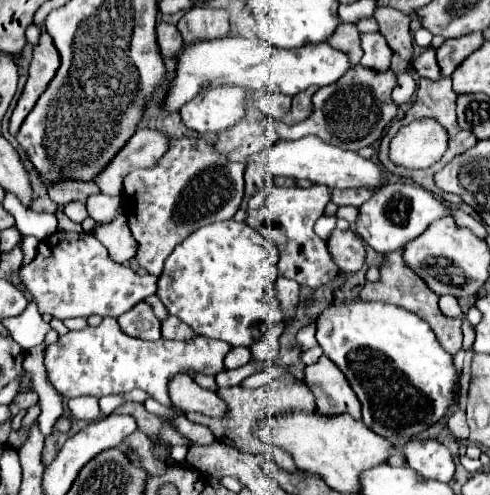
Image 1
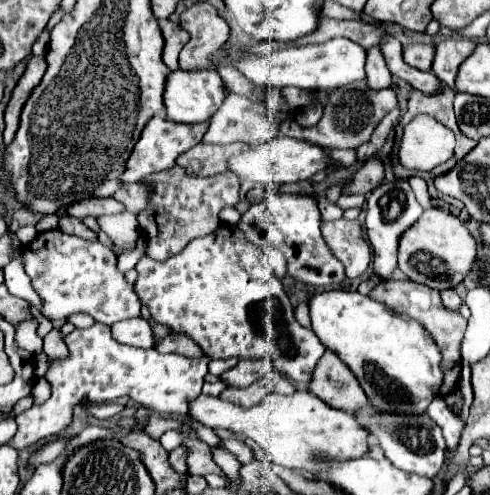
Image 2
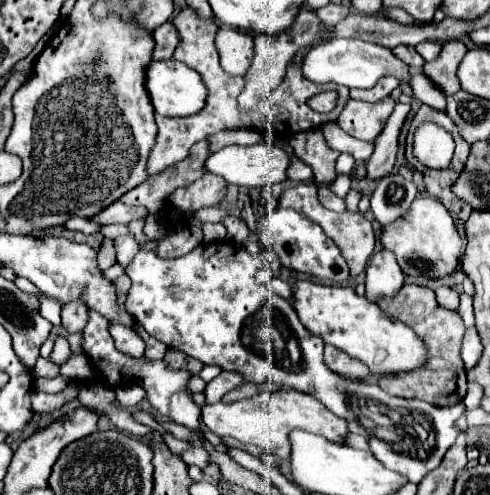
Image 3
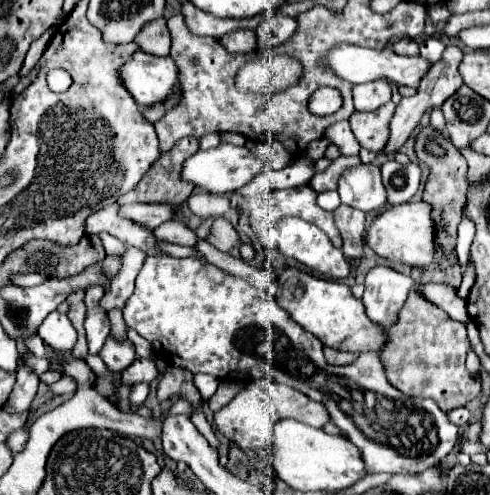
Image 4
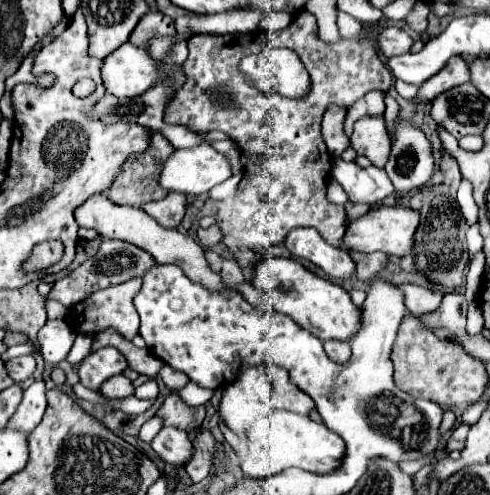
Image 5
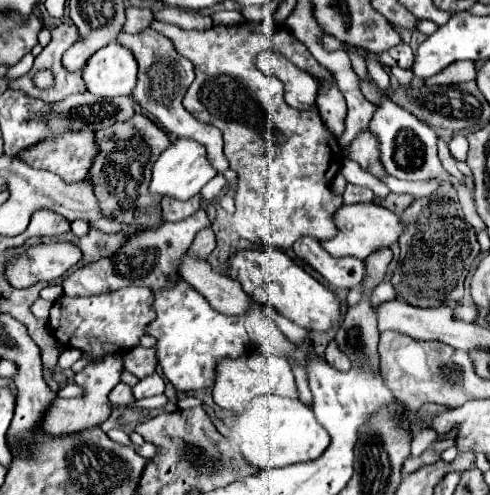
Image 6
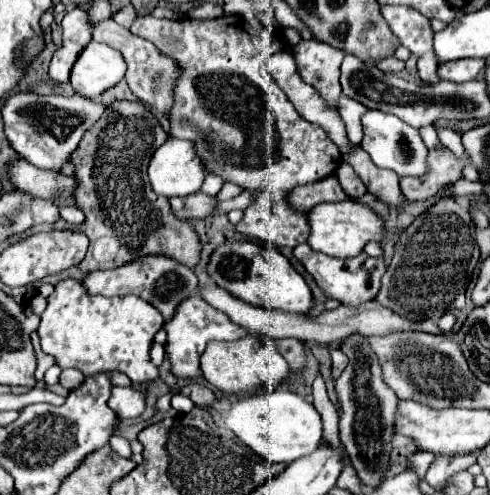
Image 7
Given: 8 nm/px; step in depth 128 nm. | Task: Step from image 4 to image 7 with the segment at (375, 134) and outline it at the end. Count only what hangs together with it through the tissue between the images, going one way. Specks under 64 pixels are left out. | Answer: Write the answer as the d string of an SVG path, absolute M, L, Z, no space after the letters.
M356 144L346 154L344 162L348 162L356 170L360 180L366 184L368 192L374 194L378 200L382 200L394 208L404 204L404 196L400 192L400 178L396 176L396 172L388 172L388 170L374 166L370 156L362 150L360 144Z

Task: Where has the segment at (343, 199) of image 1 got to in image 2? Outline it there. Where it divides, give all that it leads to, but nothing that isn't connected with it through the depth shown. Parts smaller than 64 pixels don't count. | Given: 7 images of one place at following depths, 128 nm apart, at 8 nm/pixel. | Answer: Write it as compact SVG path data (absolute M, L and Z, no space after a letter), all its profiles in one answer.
M374 158L374 160L368 160L360 170L358 174L354 176L354 182L346 184L342 188L342 194L368 194L372 192L384 178L384 164L380 158Z

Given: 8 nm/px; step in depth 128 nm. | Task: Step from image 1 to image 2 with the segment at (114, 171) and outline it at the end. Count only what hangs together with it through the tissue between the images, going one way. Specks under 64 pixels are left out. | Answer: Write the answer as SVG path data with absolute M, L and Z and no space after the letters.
M156 114L146 124L144 132L140 134L140 138L126 162L126 170L120 176L122 184L138 182L152 172L162 172L164 168L170 168L182 152L190 150L192 146L196 146L202 140L202 136L206 134L206 128L208 128L208 122L204 122L204 124L176 124L176 122L166 122L164 114Z

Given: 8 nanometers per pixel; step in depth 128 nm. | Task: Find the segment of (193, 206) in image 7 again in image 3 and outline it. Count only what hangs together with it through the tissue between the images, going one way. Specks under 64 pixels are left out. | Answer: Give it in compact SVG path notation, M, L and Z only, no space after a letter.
M114 202L108 208L104 208L102 212L98 212L96 216L92 216L90 220L96 224L128 224L128 222L144 218L144 216L146 216L144 208L134 208L134 206L126 206L122 202Z

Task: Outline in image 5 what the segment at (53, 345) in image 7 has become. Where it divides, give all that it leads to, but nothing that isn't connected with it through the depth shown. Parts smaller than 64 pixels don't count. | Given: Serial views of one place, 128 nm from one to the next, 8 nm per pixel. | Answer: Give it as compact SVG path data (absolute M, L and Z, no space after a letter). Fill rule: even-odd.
M136 276L132 280L126 280L118 286L112 286L112 288L106 288L106 290L100 290L100 292L94 292L88 300L84 300L80 306L74 306L68 314L68 322L74 326L74 324L82 324L82 320L88 320L92 316L92 328L76 328L78 332L84 332L84 334L98 334L100 330L106 330L106 328L116 328L122 336L126 336L128 340L132 336L138 334L138 312L132 304L136 292L140 290L140 284L142 284L142 278ZM146 380L140 388L136 388L134 394L140 400L154 400L158 396L158 384L156 384L156 380Z

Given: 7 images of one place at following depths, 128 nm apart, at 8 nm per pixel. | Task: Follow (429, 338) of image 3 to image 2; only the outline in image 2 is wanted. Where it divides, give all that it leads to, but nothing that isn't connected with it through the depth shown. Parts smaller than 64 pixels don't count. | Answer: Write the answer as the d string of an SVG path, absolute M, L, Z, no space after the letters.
M384 280L374 290L370 290L368 296L372 300L378 300L378 302L388 304L388 308L392 308L394 312L406 314L406 316L418 320L420 324L424 324L424 328L432 334L434 342L438 344L438 348L442 352L442 368L444 370L450 368L450 378L454 378L454 384L458 382L460 342L464 338L466 320L460 314L454 314L454 312L444 310L442 304L440 304L440 294L438 292L432 292L432 288L424 288L424 284L416 284L412 280Z

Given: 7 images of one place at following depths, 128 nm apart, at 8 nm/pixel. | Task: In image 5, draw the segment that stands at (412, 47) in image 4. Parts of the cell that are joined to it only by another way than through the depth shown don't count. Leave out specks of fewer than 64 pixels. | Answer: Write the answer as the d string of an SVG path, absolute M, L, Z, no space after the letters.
M386 26L380 28L380 36L378 36L378 48L382 50L382 54L388 56L398 56L398 54L406 54L412 48L414 40L400 28L396 26Z

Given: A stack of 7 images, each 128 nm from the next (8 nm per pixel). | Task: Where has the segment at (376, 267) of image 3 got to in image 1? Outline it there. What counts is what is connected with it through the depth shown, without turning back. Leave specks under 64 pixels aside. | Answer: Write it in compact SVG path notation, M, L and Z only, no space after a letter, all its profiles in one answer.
M388 184L388 188L380 188L380 192L374 192L370 200L366 200L358 210L356 220L356 232L362 236L366 244L370 244L376 252L382 256L388 252L394 252L396 248L406 246L410 240L418 238L434 220L448 216L452 210L444 206L438 198L432 196L422 186L416 184Z

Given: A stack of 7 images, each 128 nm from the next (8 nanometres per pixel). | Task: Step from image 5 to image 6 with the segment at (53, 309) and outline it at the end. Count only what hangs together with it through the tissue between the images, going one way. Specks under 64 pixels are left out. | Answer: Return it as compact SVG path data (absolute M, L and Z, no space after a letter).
M38 298L38 300L36 300L36 304L32 306L32 312L34 312L34 316L36 316L36 318L48 320L48 316L50 316L50 308L52 308L52 306L54 306L52 302Z

